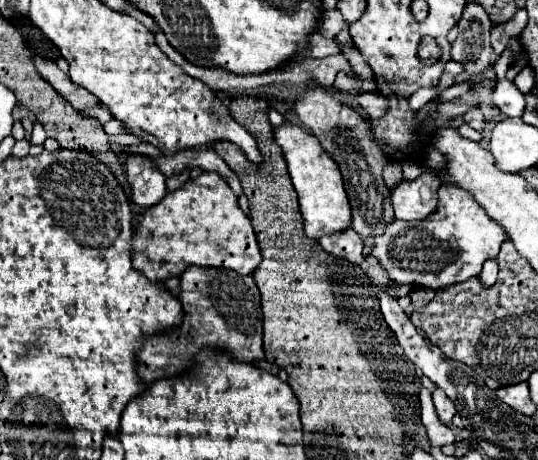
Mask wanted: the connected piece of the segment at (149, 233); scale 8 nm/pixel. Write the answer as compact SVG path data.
M202 172L200 176L188 180L182 188L168 192L160 204L154 208L146 208L134 214L132 220L132 264L148 276L148 280L168 280L170 276L180 276L188 266L216 266L230 268L238 274L252 274L260 264L260 248L256 242L256 234L252 230L250 218L238 206L236 194L216 176L214 172Z

